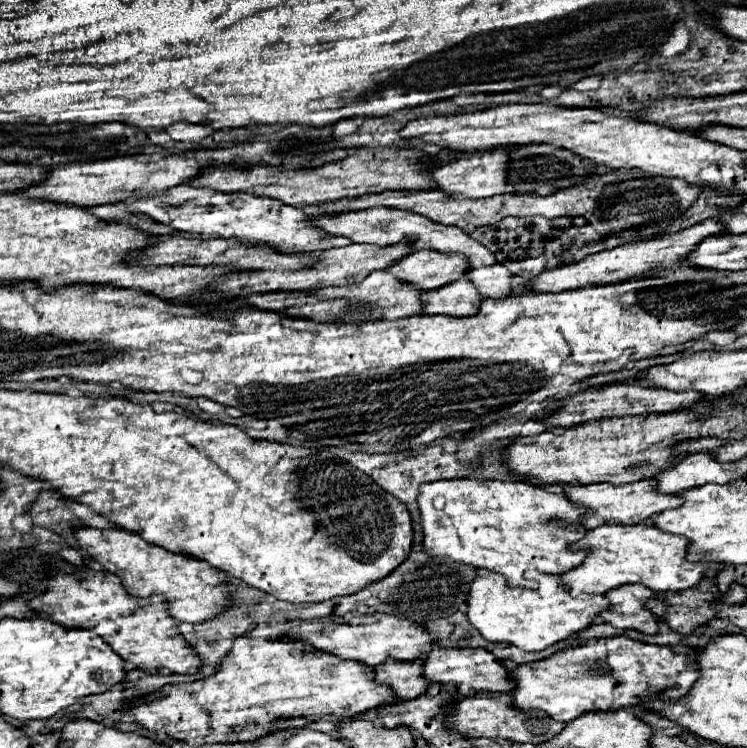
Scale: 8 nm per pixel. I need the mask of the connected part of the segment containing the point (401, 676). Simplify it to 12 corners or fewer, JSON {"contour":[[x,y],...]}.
{"contour":[[395,660],[375,668],[403,700],[419,698],[431,684],[419,662]]}

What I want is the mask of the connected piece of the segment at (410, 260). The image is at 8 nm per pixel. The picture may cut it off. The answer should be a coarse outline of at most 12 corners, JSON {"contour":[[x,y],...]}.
{"contour":[[417,250],[389,268],[423,290],[441,288],[469,270],[463,254]]}

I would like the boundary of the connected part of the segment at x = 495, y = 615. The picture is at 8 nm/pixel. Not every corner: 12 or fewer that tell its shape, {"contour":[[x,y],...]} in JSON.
{"contour":[[485,572],[469,620],[489,642],[539,652],[593,626],[601,594],[559,576],[513,588]]}

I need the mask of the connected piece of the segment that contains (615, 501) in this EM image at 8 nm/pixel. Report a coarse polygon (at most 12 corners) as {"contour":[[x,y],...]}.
{"contour":[[657,480],[565,486],[585,528],[641,524],[683,498]]}

